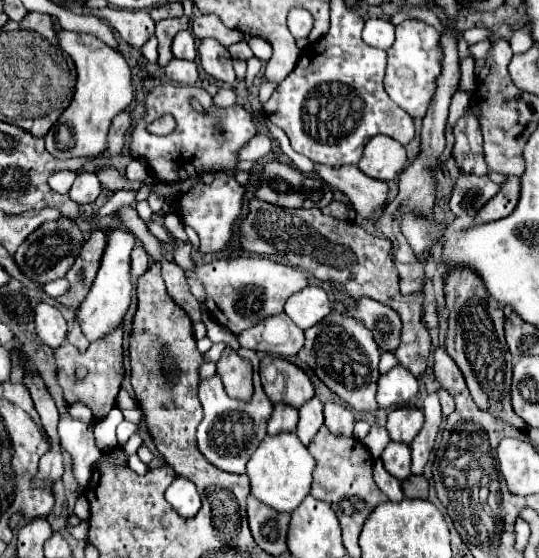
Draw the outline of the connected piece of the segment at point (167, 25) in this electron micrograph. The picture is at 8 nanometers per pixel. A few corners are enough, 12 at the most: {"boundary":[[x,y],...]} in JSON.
{"boundary":[[189,17],[157,23],[159,57],[165,67],[173,53],[171,41],[177,31],[189,27]]}

